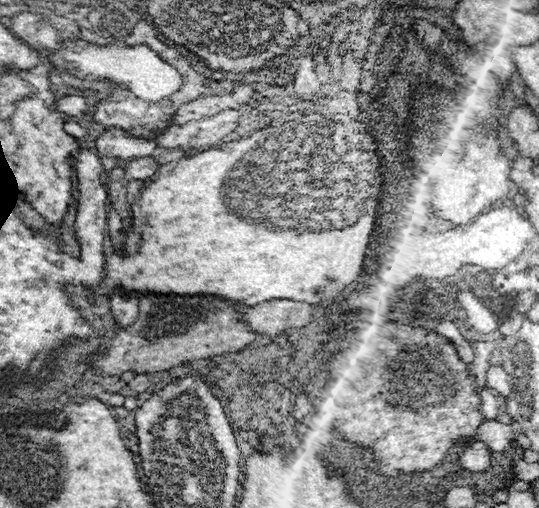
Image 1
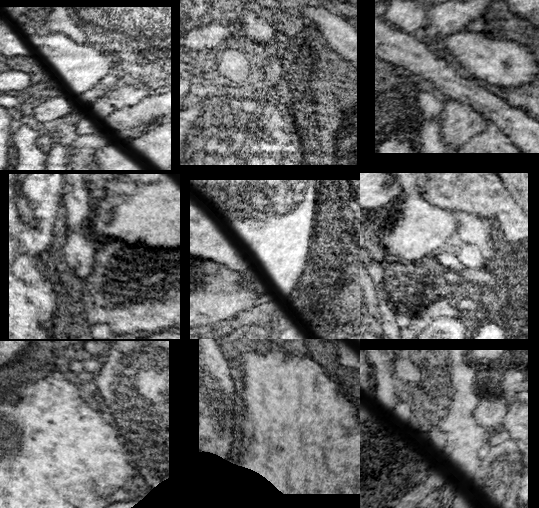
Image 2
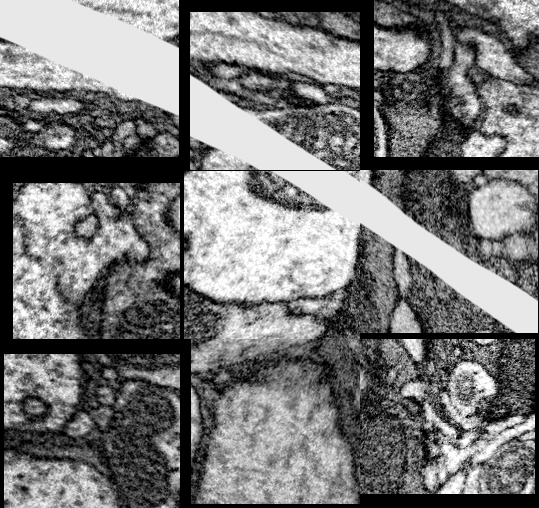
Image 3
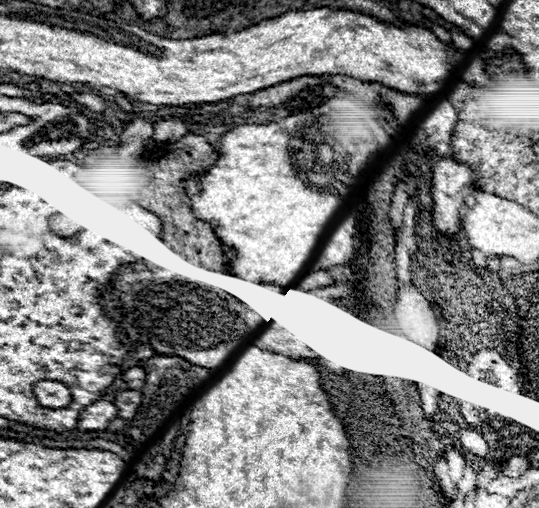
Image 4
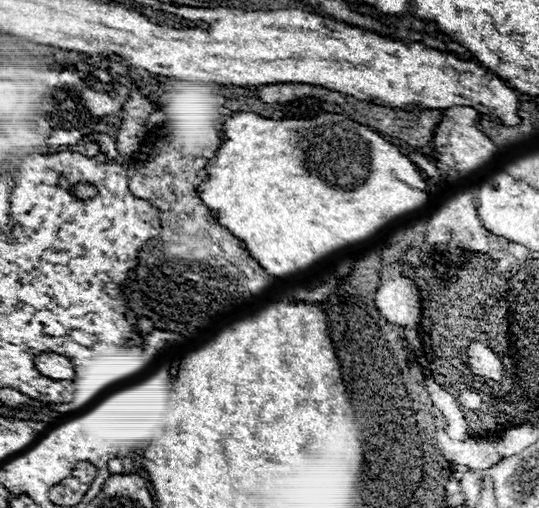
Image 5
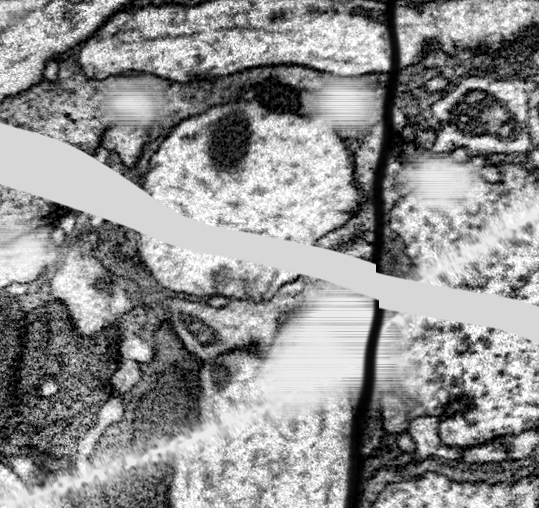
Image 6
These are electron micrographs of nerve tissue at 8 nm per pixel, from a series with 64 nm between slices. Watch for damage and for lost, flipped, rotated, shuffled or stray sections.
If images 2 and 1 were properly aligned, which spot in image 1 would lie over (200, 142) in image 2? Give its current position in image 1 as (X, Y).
(257, 167)

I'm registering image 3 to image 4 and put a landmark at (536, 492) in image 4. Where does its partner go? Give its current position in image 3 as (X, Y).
(513, 448)

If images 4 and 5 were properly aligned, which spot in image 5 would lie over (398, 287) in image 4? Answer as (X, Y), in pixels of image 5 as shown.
(381, 264)

